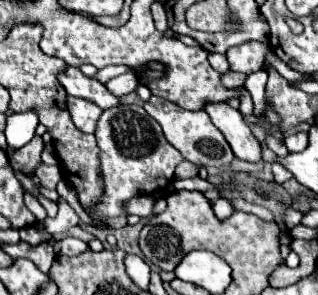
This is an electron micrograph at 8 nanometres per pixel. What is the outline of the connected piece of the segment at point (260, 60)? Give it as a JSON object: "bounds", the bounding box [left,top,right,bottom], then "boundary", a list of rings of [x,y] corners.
{"bounds":[226,41,270,73],"boundary":[[[246,41],[246,43],[238,45],[238,47],[230,47],[226,57],[228,57],[228,63],[232,65],[232,71],[254,73],[254,71],[264,69],[268,53],[270,53],[268,43]]]}

